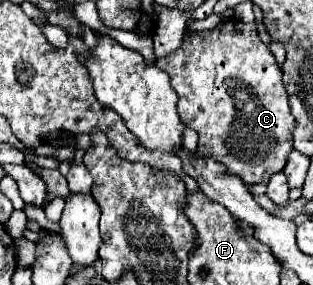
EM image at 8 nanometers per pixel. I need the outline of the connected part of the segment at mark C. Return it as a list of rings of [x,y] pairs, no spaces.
[[[228,19],[222,27],[212,31],[186,31],[182,45],[156,61],[156,67],[170,75],[170,83],[178,93],[178,115],[198,133],[198,157],[216,159],[226,167],[226,173],[238,175],[246,185],[268,183],[274,173],[280,173],[292,153],[294,119],[290,115],[290,101],[282,81],[282,69],[272,51],[258,37],[254,23]]]

